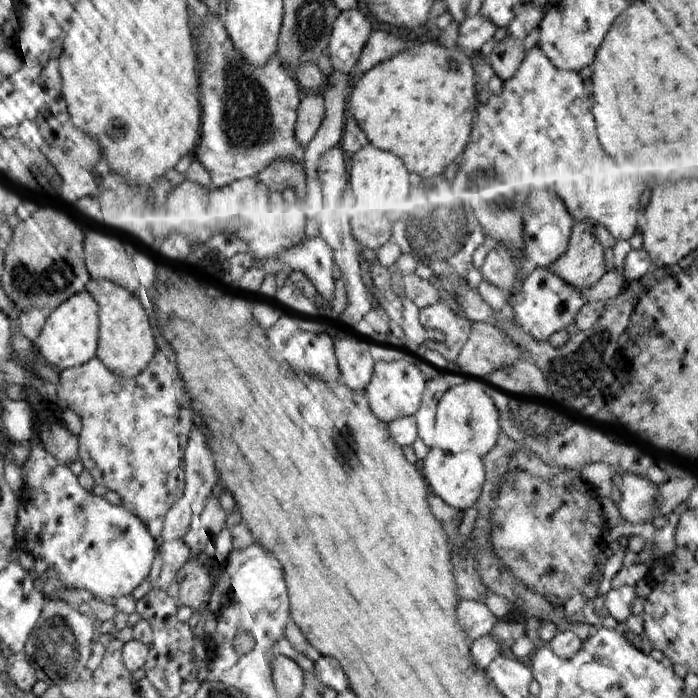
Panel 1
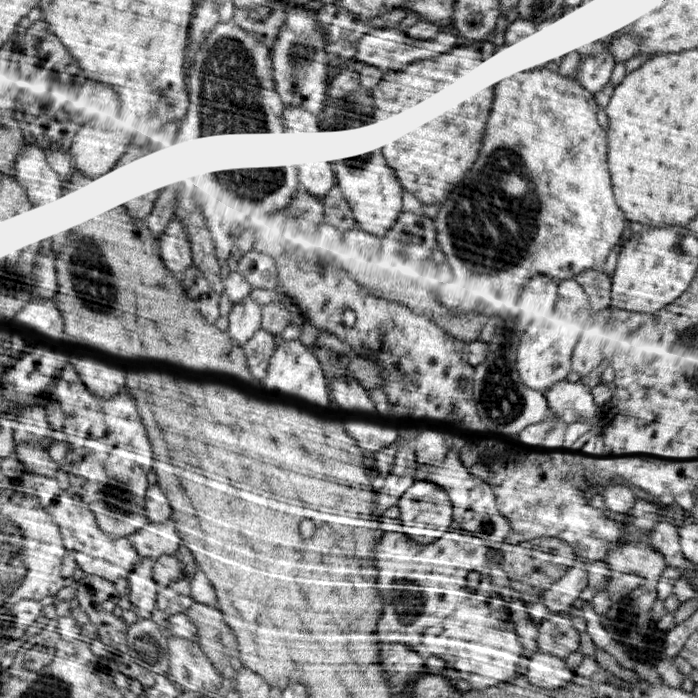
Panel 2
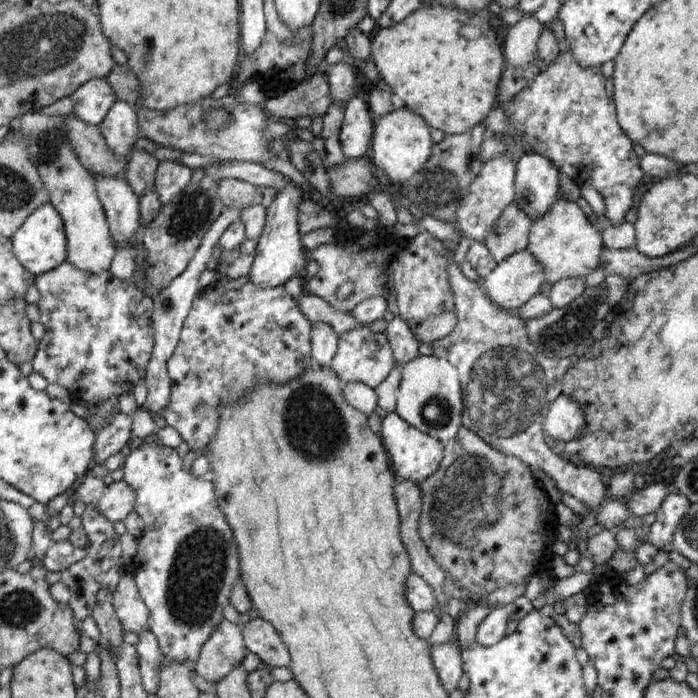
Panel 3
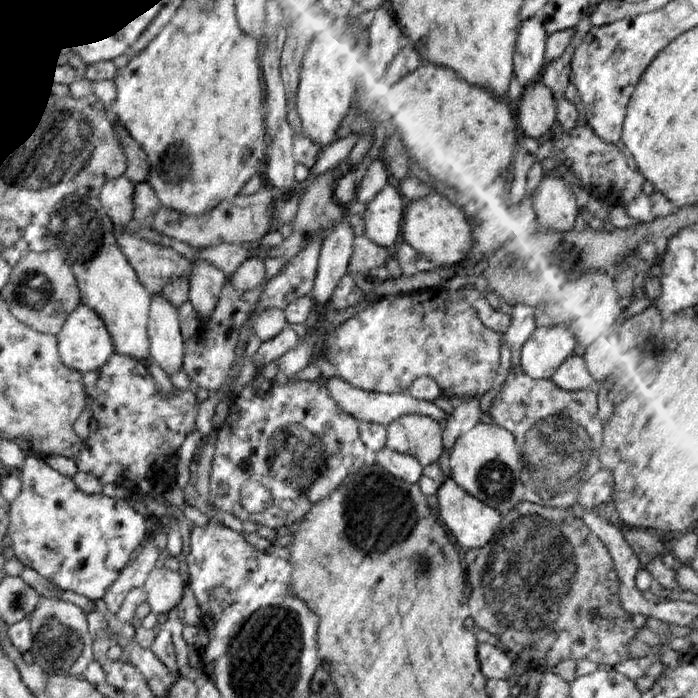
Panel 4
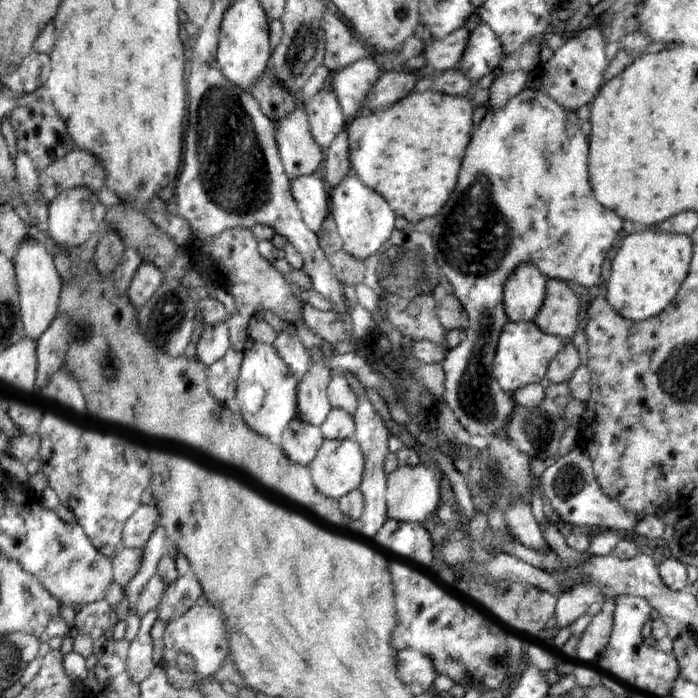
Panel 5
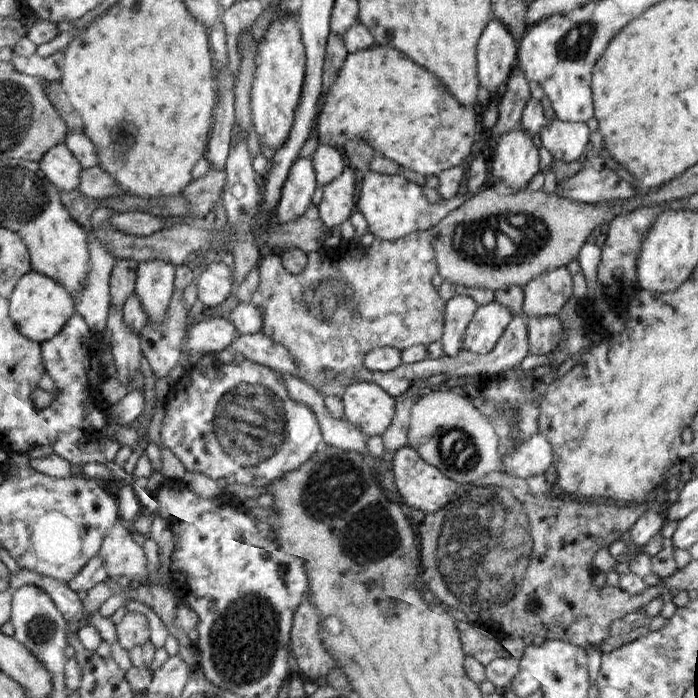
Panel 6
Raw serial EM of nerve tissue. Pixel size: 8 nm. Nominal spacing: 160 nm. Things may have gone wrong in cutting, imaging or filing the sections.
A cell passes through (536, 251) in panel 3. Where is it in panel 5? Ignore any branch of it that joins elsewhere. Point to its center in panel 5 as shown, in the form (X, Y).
(559, 316)

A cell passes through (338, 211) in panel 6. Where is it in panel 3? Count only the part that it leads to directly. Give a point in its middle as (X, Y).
(357, 128)

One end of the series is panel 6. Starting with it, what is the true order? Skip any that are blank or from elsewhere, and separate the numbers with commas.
6, 4, 3, 1, 5, 2

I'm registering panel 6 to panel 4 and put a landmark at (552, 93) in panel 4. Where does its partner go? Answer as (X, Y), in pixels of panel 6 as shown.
(511, 74)

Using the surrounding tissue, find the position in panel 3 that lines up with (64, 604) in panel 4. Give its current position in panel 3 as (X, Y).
(8, 504)

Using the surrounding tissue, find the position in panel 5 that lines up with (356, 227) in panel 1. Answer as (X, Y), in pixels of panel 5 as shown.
(328, 272)

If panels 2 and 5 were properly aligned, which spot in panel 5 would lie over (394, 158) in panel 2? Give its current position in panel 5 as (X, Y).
(380, 184)

